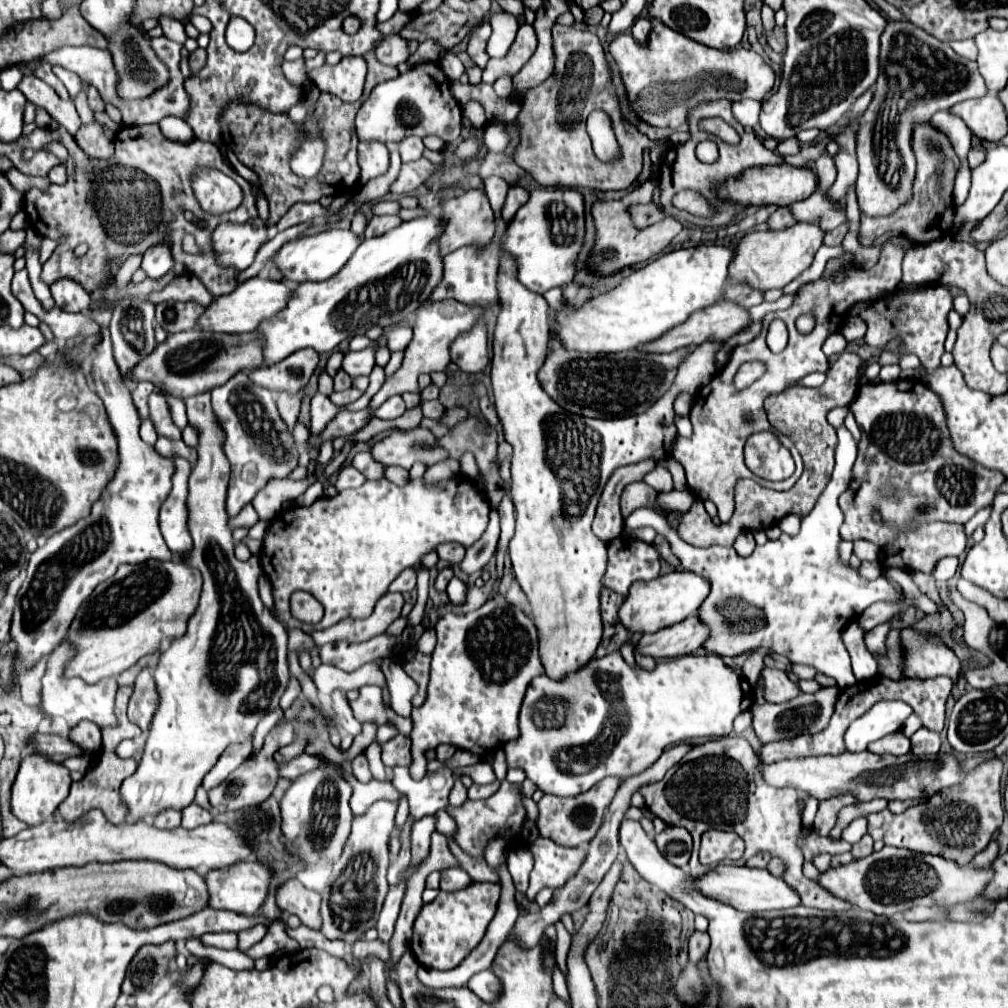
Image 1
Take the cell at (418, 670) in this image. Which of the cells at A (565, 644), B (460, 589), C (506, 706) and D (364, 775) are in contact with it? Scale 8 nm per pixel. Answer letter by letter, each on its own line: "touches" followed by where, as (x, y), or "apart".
A: apart
B: apart
C: touches (427, 685)
D: apart

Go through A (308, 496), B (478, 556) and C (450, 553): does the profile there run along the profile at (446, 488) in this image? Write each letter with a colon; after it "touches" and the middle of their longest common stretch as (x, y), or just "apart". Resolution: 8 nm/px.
A: touches (310, 505)
B: touches (484, 530)
C: touches (451, 542)

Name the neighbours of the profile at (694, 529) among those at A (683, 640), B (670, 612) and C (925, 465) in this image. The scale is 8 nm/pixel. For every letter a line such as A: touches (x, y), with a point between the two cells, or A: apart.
A: apart
B: apart
C: touches (856, 395)

